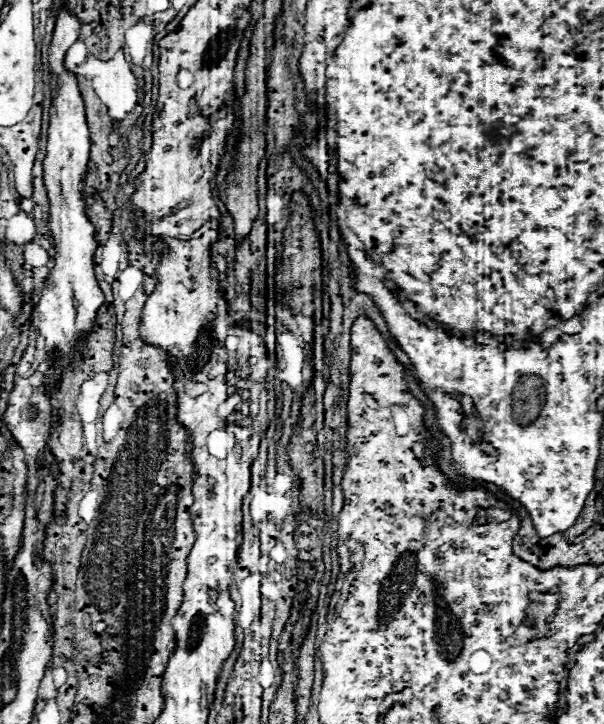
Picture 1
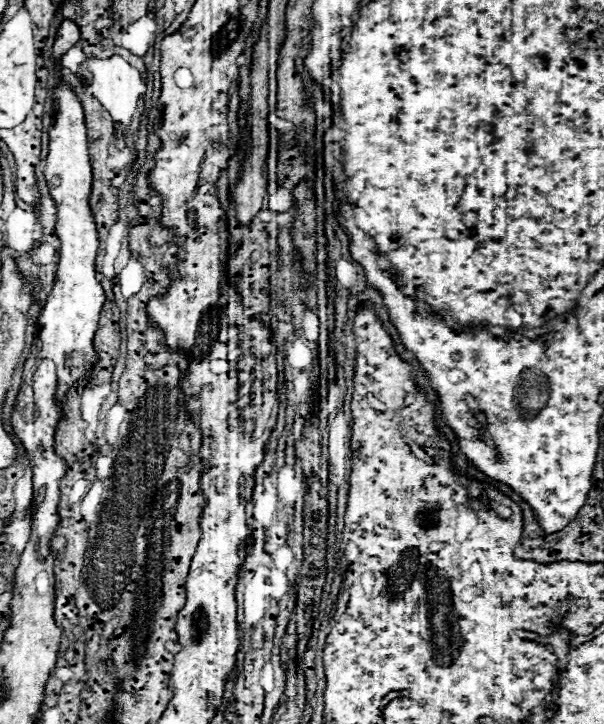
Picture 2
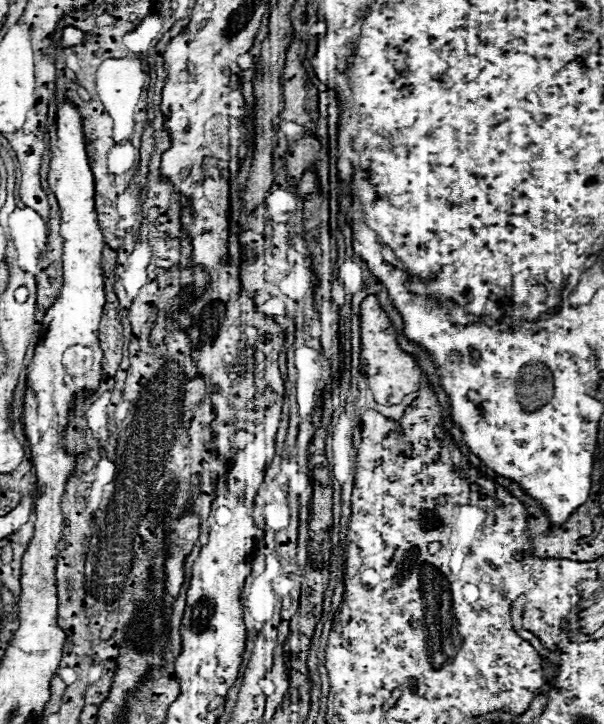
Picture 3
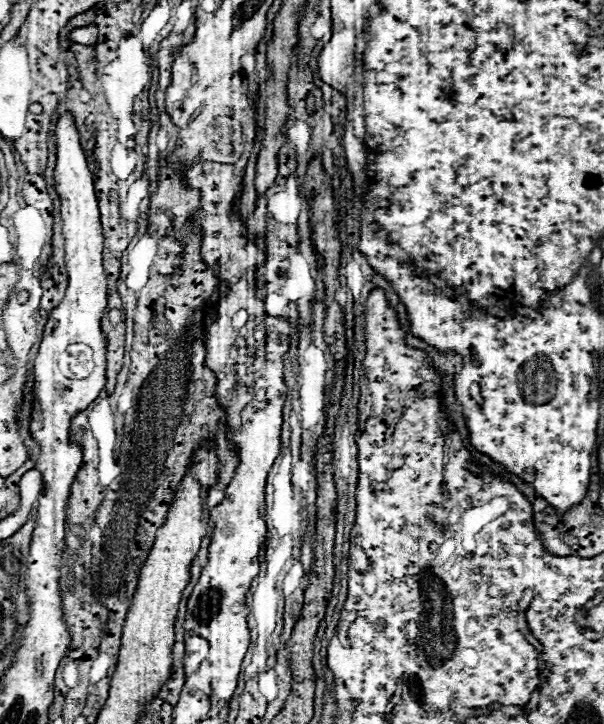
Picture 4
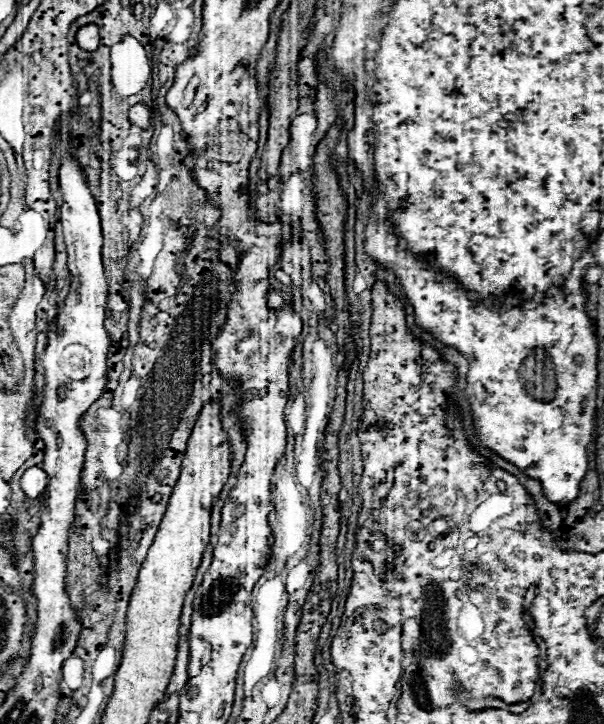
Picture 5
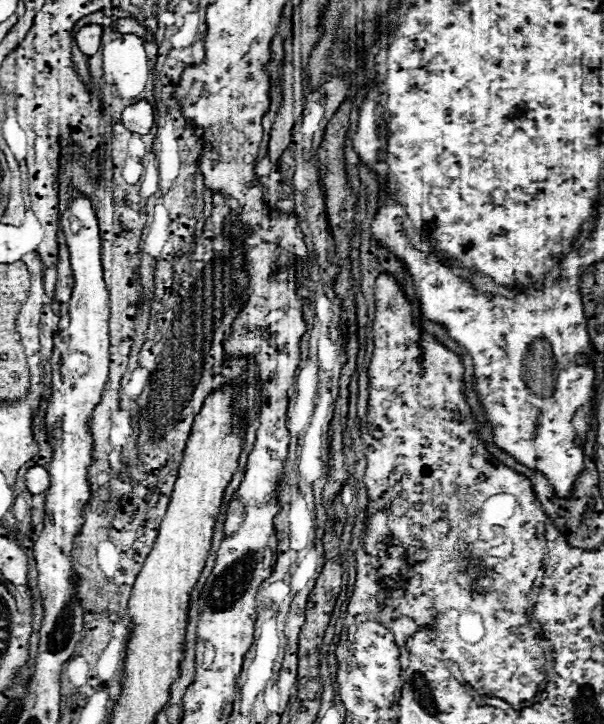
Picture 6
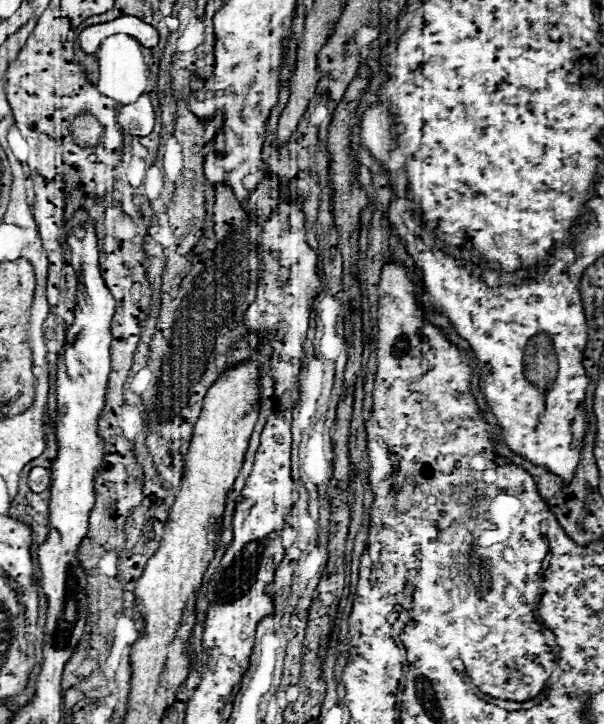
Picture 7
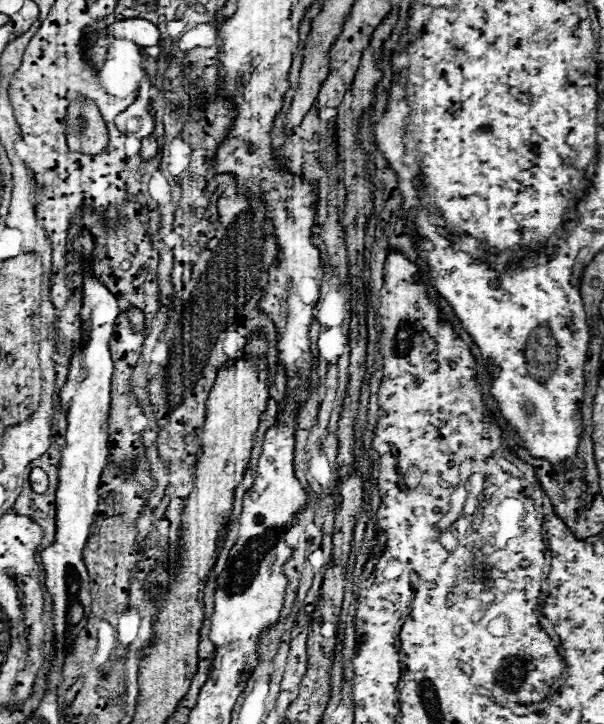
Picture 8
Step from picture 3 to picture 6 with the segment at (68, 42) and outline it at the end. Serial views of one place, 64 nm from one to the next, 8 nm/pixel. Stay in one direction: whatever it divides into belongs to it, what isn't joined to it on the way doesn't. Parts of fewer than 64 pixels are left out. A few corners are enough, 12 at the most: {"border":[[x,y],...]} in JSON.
{"border":[[84,26],[76,34],[76,44],[92,56],[100,48],[104,28]]}

